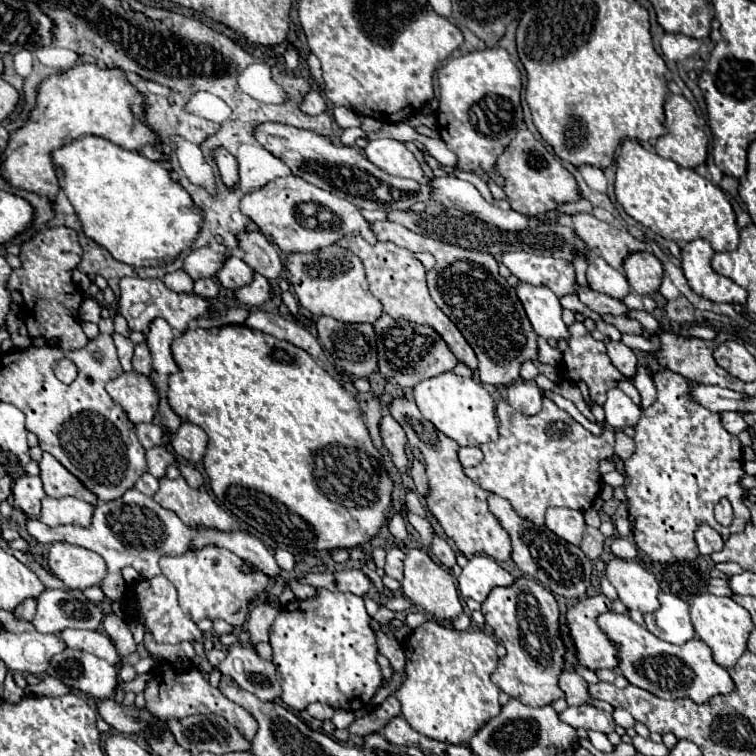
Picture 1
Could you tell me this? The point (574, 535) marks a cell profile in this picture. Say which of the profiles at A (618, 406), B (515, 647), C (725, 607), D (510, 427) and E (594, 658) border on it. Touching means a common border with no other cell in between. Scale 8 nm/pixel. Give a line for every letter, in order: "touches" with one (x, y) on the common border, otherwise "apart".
A: apart
B: apart
C: apart
D: touches (561, 507)
E: apart

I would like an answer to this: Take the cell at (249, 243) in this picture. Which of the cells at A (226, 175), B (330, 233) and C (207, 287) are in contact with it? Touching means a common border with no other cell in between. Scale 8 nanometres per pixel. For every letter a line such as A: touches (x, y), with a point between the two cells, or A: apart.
A: apart
B: touches (269, 239)
C: apart

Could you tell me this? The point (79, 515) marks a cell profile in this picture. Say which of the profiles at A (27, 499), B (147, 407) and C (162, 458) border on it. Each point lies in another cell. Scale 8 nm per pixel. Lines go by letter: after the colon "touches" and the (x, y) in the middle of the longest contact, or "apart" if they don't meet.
A: touches (40, 507)
B: apart
C: apart

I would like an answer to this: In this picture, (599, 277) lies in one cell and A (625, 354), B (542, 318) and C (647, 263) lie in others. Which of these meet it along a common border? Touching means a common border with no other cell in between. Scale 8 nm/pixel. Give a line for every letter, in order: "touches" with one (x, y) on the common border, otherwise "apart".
A: apart
B: apart
C: touches (627, 280)

